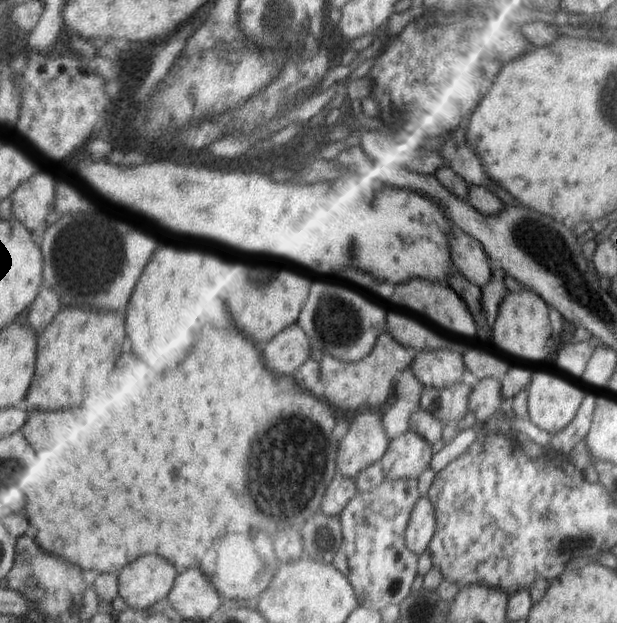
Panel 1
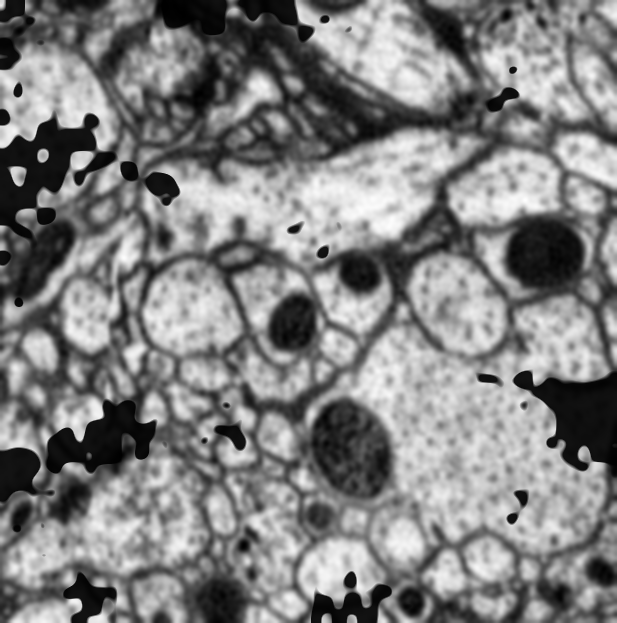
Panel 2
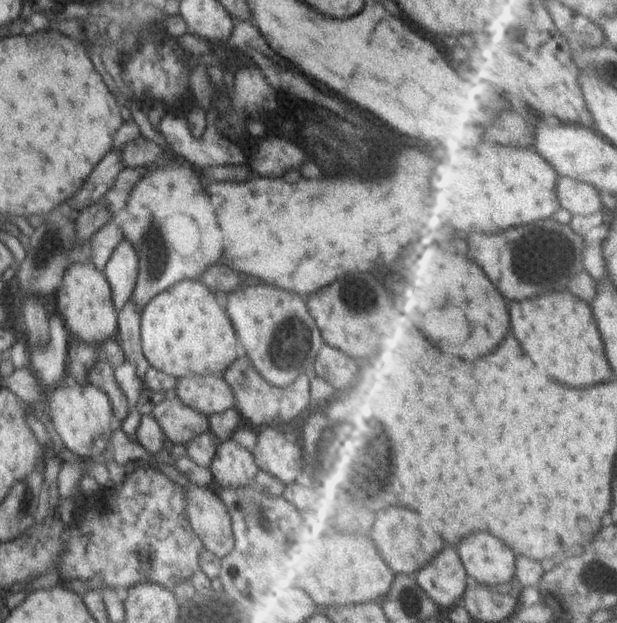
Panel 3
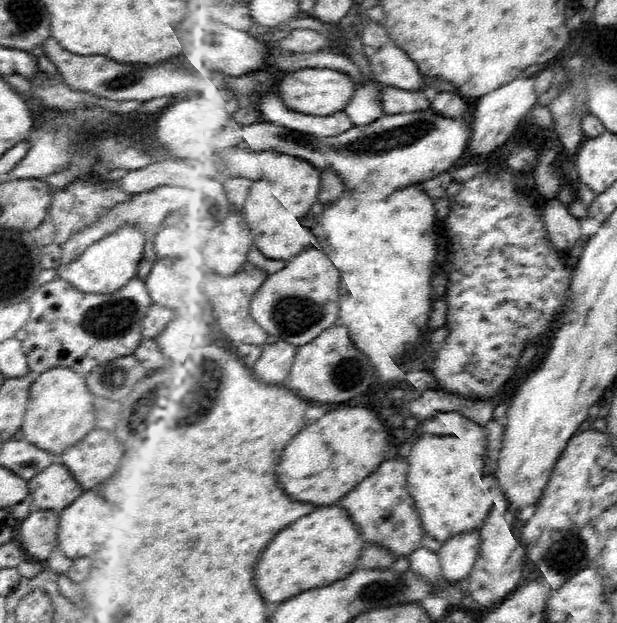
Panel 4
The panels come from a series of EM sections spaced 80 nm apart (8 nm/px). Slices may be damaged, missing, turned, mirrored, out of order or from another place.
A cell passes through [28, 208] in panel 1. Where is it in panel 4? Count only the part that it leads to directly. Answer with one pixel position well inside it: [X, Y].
[457, 556]

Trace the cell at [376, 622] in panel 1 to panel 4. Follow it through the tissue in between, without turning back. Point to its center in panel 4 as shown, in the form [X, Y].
[9, 358]

